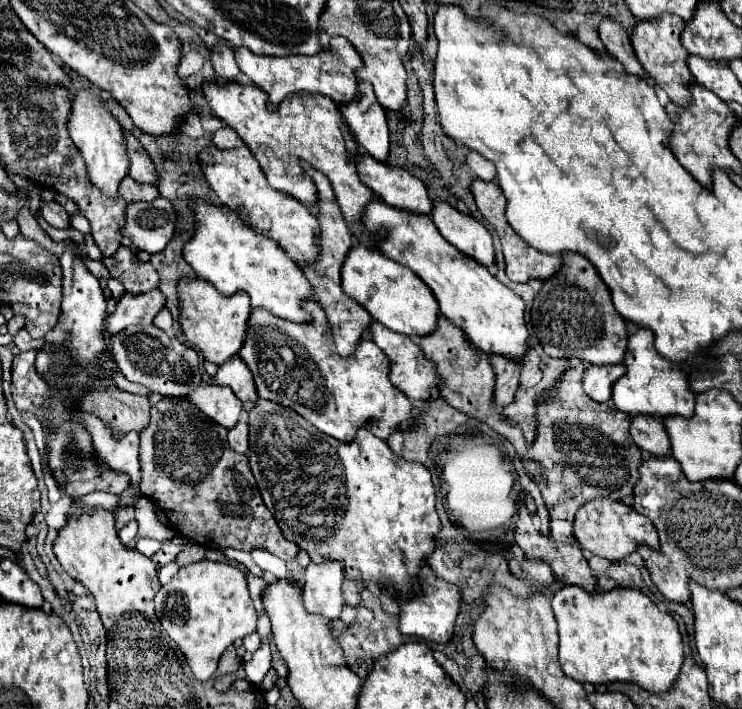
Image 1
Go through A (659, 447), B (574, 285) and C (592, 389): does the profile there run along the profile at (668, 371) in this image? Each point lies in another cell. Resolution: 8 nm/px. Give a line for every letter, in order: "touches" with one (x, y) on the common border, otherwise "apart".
A: touches (646, 414)
B: touches (625, 349)
C: touches (617, 379)

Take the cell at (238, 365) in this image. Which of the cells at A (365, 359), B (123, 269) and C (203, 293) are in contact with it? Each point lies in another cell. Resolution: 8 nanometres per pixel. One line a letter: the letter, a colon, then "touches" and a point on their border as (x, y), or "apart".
A: touches (250, 373)
B: apart
C: touches (227, 359)

